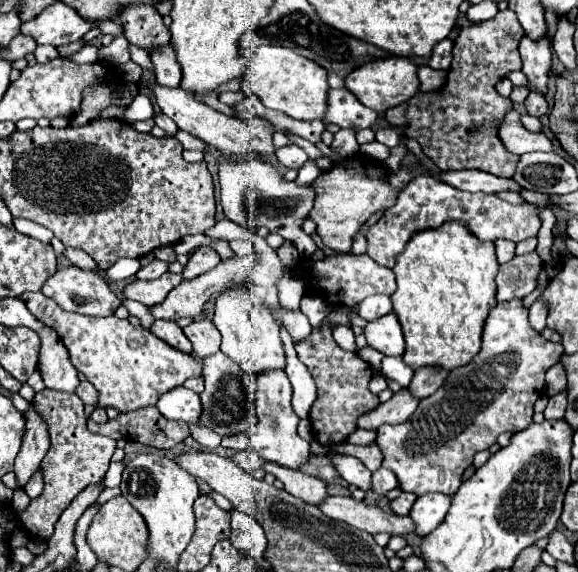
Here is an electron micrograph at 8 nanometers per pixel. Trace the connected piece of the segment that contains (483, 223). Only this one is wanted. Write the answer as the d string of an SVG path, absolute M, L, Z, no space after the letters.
M421 176L409 182L403 188L403 192L399 192L397 202L385 212L385 216L367 230L367 242L369 242L367 256L373 258L379 266L393 268L397 256L403 252L405 244L411 240L415 232L427 228L439 228L445 222L453 222L453 220L463 224L473 236L477 236L483 242L495 242L499 238L521 242L531 236L537 236L541 228L541 218L539 218L541 208L543 206L527 204L527 202L513 206L495 194L459 192L447 184L439 184L439 180L435 180L433 176Z

